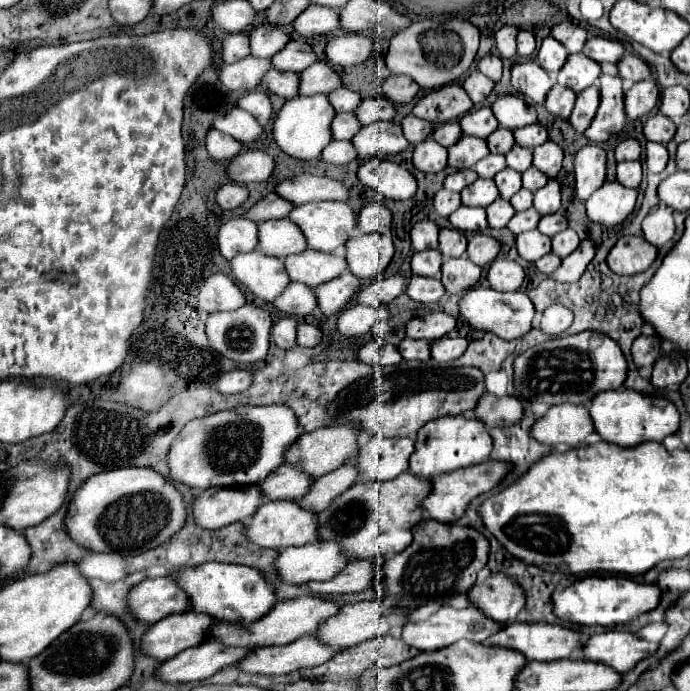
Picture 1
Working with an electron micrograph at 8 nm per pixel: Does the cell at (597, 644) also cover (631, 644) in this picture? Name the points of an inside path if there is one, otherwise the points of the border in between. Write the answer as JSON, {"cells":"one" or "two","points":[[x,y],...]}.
{"cells":"one","points":[[610,637]]}

